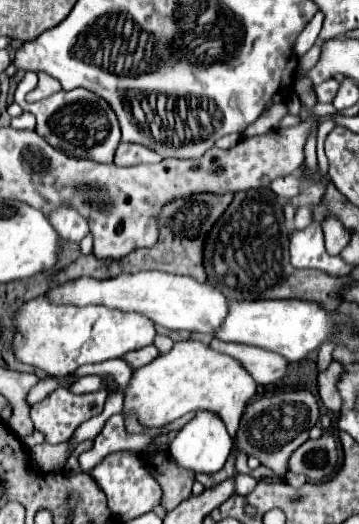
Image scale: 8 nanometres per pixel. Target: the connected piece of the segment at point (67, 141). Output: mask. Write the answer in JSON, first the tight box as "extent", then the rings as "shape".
{"extent":[16,71,120,163],"shape":[[[30,71],[24,75],[24,79],[16,87],[16,103],[30,111],[36,117],[36,133],[42,135],[52,147],[60,149],[62,153],[70,157],[84,157],[100,163],[110,163],[114,159],[116,147],[120,143],[120,127],[114,111],[104,99],[98,99],[98,95],[92,95],[86,89],[76,91],[60,91],[48,99],[42,99],[38,103],[28,103],[26,93],[34,89],[38,83],[36,73]]]}

